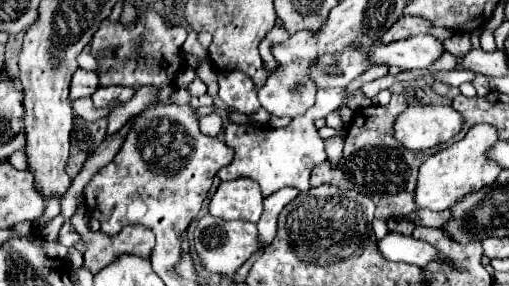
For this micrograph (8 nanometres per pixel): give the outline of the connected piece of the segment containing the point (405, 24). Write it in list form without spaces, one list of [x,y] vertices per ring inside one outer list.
[[[401,16],[383,36],[381,42],[395,42],[395,40],[405,40],[417,34],[431,34],[437,40],[445,40],[451,36],[451,32],[447,32],[445,28],[435,28],[431,26],[427,20],[423,18],[415,18],[415,16]]]

